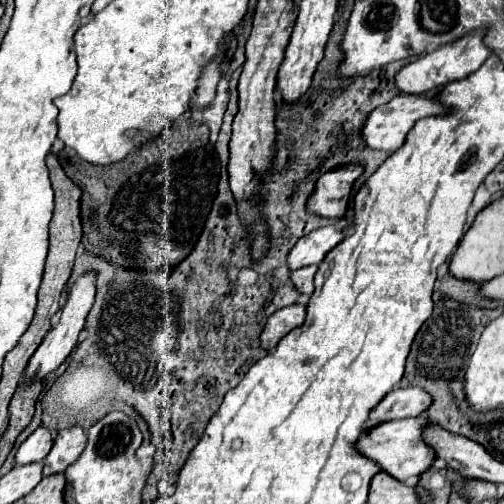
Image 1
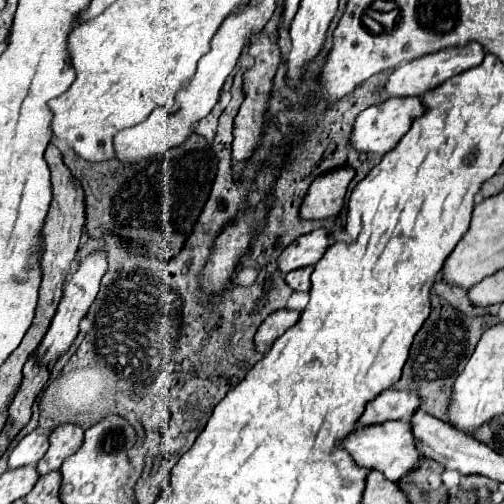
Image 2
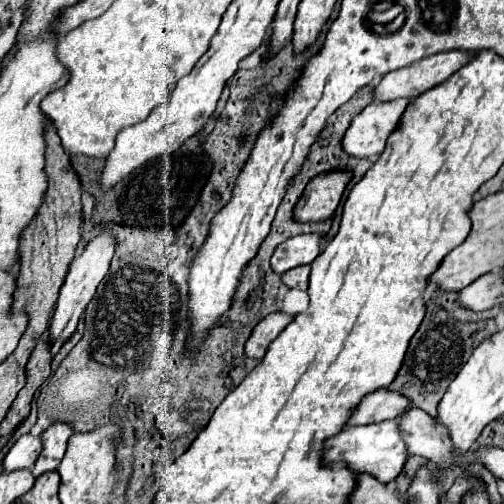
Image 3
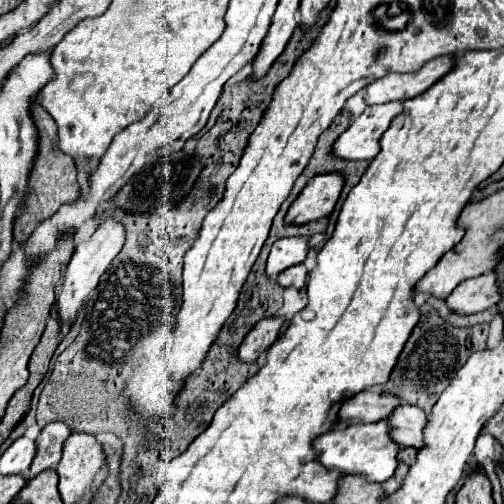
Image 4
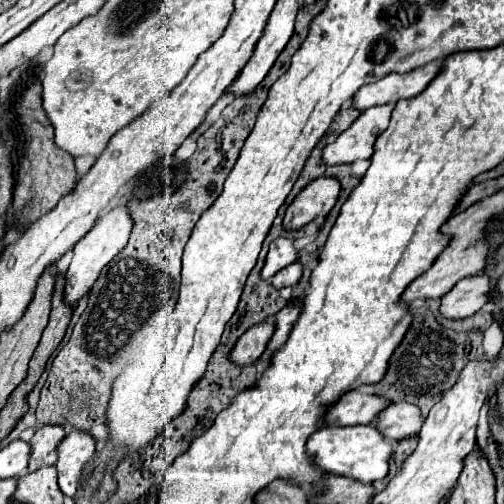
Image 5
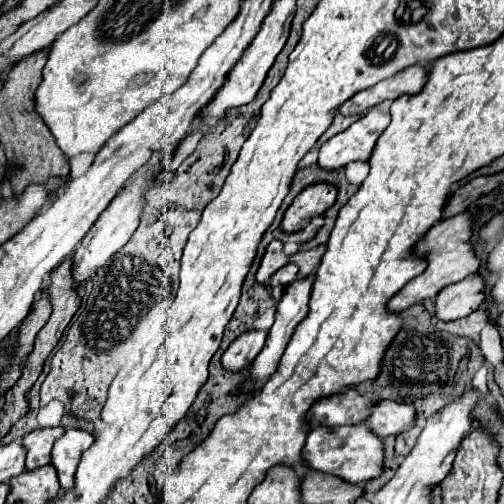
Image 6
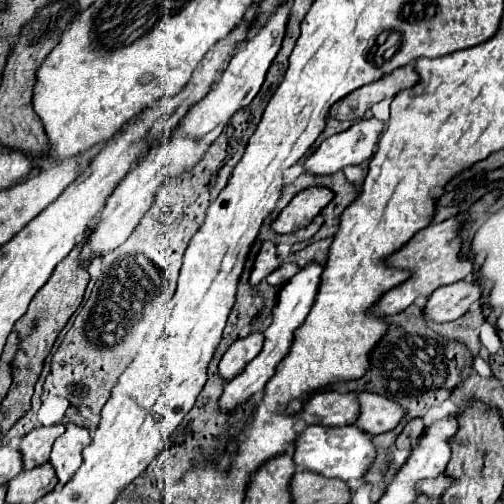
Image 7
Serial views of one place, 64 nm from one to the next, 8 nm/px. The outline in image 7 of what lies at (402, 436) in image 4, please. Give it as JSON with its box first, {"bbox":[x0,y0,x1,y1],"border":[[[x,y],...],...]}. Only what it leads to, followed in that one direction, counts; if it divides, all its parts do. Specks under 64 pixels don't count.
{"bbox":[356,392,408,436],"border":[[[360,392],[358,396],[360,396],[362,412],[356,420],[356,426],[370,436],[394,430],[408,412],[404,406],[396,404],[394,400],[388,400],[378,394]]]}

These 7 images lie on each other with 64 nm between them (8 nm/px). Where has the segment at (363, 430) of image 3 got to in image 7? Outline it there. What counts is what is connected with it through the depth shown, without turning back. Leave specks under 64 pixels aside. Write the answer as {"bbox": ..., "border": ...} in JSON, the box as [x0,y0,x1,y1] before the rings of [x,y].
{"bbox":[294,424,376,482],"border":[[[354,424],[342,428],[308,426],[304,432],[300,432],[296,442],[296,452],[294,452],[294,462],[298,468],[302,466],[322,476],[340,478],[346,482],[362,478],[374,464],[374,458],[376,458],[376,448],[372,444],[372,438]]]}

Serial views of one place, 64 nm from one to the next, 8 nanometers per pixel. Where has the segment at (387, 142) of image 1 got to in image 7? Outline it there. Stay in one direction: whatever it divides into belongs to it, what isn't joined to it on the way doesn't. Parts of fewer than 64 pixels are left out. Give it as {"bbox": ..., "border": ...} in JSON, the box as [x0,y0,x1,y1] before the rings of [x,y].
{"bbox":[306,118,386,174],"border":[[[364,118],[348,130],[326,138],[306,160],[306,170],[314,174],[334,174],[350,164],[366,162],[374,154],[374,146],[384,128],[386,122]]]}

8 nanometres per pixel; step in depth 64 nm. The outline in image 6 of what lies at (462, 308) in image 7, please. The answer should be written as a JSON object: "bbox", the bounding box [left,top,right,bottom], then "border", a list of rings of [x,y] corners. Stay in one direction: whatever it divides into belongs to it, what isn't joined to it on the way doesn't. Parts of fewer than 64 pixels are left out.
{"bbox":[436,274,484,320],"border":[[[478,274],[446,286],[436,296],[436,316],[440,320],[466,318],[484,302],[484,288],[484,278]]]}

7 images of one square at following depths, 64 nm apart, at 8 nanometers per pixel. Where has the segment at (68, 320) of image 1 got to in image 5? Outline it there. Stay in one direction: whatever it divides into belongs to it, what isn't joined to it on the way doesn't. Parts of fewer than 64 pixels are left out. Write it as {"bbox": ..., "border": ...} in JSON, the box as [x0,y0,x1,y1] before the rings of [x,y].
{"bbox":[64,206,132,306],"border":[[[116,206],[106,216],[102,216],[94,224],[94,228],[76,244],[76,248],[72,250],[74,258],[70,262],[70,268],[68,268],[66,276],[64,276],[64,280],[66,280],[66,284],[64,284],[64,302],[66,304],[76,306],[78,300],[90,292],[90,288],[96,282],[96,278],[100,276],[102,268],[126,246],[130,230],[132,230],[132,220],[130,220],[128,210],[124,206]]]}

